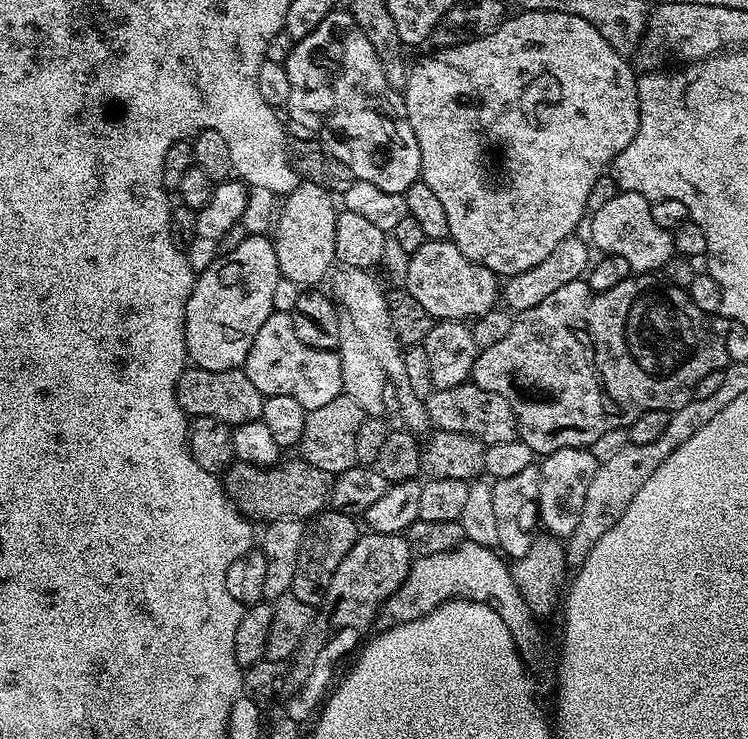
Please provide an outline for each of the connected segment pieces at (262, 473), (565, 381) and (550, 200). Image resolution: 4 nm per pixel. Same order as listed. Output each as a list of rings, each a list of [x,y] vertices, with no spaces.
[[[302,458],[296,460],[281,459],[280,463],[271,468],[259,468],[253,464],[233,462],[228,465],[222,476],[224,492],[228,495],[233,506],[240,511],[241,516],[248,517],[249,521],[264,520],[271,522],[285,518],[311,518],[329,507],[332,499],[333,477],[329,473],[318,470],[318,466],[310,466]]]
[[[633,274],[627,276],[622,282],[618,282],[618,286],[605,292],[593,292],[587,279],[581,278],[574,282],[566,282],[566,286],[554,290],[554,294],[549,294],[543,302],[538,302],[538,306],[519,313],[518,318],[512,321],[510,334],[506,334],[506,338],[502,338],[502,342],[494,342],[494,346],[483,349],[477,355],[470,380],[482,390],[502,394],[502,398],[506,398],[512,403],[519,439],[523,440],[526,446],[530,446],[530,450],[537,457],[551,456],[553,452],[563,448],[591,449],[592,444],[598,442],[598,438],[602,438],[602,434],[610,434],[610,430],[629,428],[634,422],[634,418],[638,418],[638,414],[646,414],[646,410],[677,412],[693,399],[698,382],[702,382],[702,378],[706,378],[706,374],[724,372],[730,363],[727,327],[729,328],[729,325],[719,315],[700,310],[689,298],[685,289],[678,287],[677,284],[668,283],[659,275]]]
[[[557,10],[557,12],[520,12],[517,16],[509,15],[504,23],[499,24],[493,32],[486,32],[483,36],[474,36],[460,41],[459,44],[449,44],[441,47],[439,50],[432,51],[436,52],[422,57],[416,65],[413,63],[408,68],[408,81],[402,91],[404,109],[408,115],[410,126],[414,126],[414,138],[418,138],[418,150],[422,154],[420,175],[426,182],[426,186],[430,186],[430,190],[434,190],[434,194],[438,194],[438,202],[442,202],[442,207],[446,210],[449,237],[452,243],[458,246],[458,250],[462,250],[462,254],[466,254],[466,258],[470,258],[475,264],[480,264],[483,268],[488,268],[491,272],[496,273],[497,277],[507,278],[509,276],[517,276],[526,270],[530,270],[530,266],[538,266],[538,262],[542,262],[542,258],[547,258],[550,255],[550,250],[554,250],[554,246],[558,246],[558,242],[562,242],[577,231],[576,227],[579,226],[580,219],[584,216],[584,207],[587,206],[588,199],[592,196],[592,187],[599,182],[600,175],[603,172],[605,175],[606,169],[616,159],[616,156],[622,154],[622,150],[626,150],[626,146],[630,146],[630,142],[638,130],[638,122],[640,121],[638,90],[636,89],[637,73],[632,73],[632,68],[628,65],[629,61],[616,52],[614,46],[610,46],[610,42],[606,42],[606,38],[602,38],[602,34],[598,34],[598,30],[594,30],[594,26],[590,22],[586,22],[586,18],[578,18],[574,14],[563,10]]]

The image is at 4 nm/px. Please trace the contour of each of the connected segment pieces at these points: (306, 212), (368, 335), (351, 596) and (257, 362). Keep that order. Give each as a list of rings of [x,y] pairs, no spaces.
[[[301,179],[299,186],[284,197],[285,206],[281,217],[274,227],[274,254],[278,258],[278,270],[283,279],[300,285],[308,290],[329,279],[337,263],[335,252],[334,228],[338,213],[333,193],[314,182]]]
[[[337,267],[330,276],[330,292],[342,309],[343,315],[348,316],[350,322],[354,322],[354,330],[358,330],[370,350],[374,350],[374,358],[378,358],[389,385],[398,394],[398,415],[404,419],[403,427],[413,436],[420,438],[433,427],[433,422],[428,417],[427,403],[421,396],[414,394],[414,386],[410,386],[410,374],[406,374],[402,345],[390,322],[386,288],[371,275],[373,273],[366,268]]]
[[[365,531],[350,546],[350,554],[342,558],[338,570],[334,570],[334,578],[330,578],[330,586],[325,588],[312,620],[316,624],[340,624],[340,608],[381,608],[386,598],[406,582],[413,559],[407,535]]]
[[[272,312],[270,318],[262,322],[262,330],[258,330],[242,370],[264,396],[286,394],[309,410],[334,402],[344,391],[339,351],[306,346],[306,342],[298,338],[291,315],[286,312]]]

